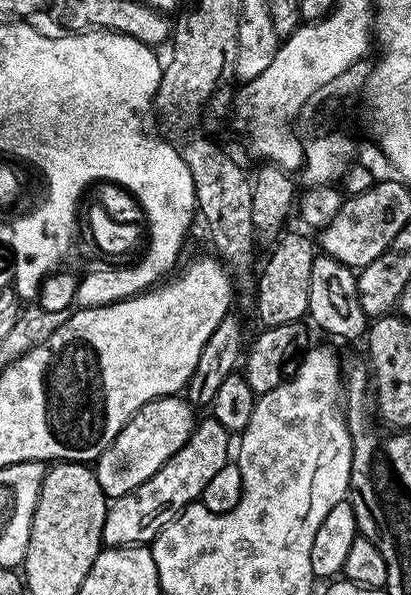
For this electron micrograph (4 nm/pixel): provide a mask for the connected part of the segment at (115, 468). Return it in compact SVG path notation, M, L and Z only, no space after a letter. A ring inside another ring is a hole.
M184 395L160 396L147 402L136 414L119 430L115 442L103 450L103 454L95 461L95 471L99 478L99 486L103 494L115 501L123 494L131 494L135 486L143 486L151 474L155 474L185 445L187 438L191 438L195 427L193 420L194 405L185 399Z

